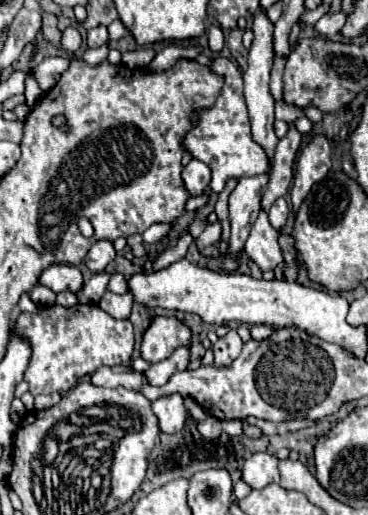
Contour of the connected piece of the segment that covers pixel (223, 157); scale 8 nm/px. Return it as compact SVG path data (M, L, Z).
M215 58L209 64L209 70L213 74L223 76L225 84L221 88L221 94L217 96L217 102L211 108L197 108L197 120L195 126L185 134L183 146L185 150L199 162L205 162L211 168L211 182L209 192L221 194L229 178L243 178L243 176L257 176L269 170L269 160L259 144L251 138L251 126L247 116L247 104L243 96L243 76L235 62L229 58Z

